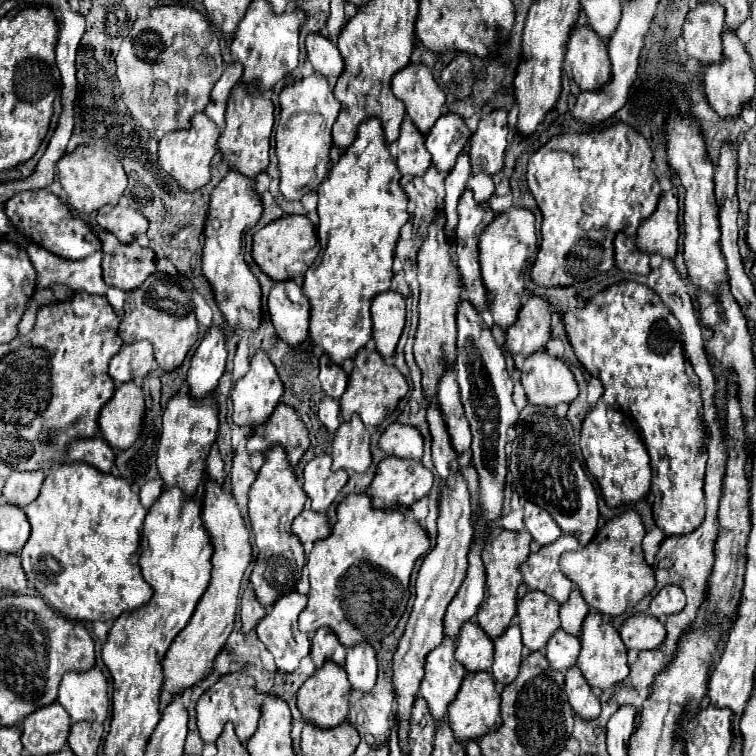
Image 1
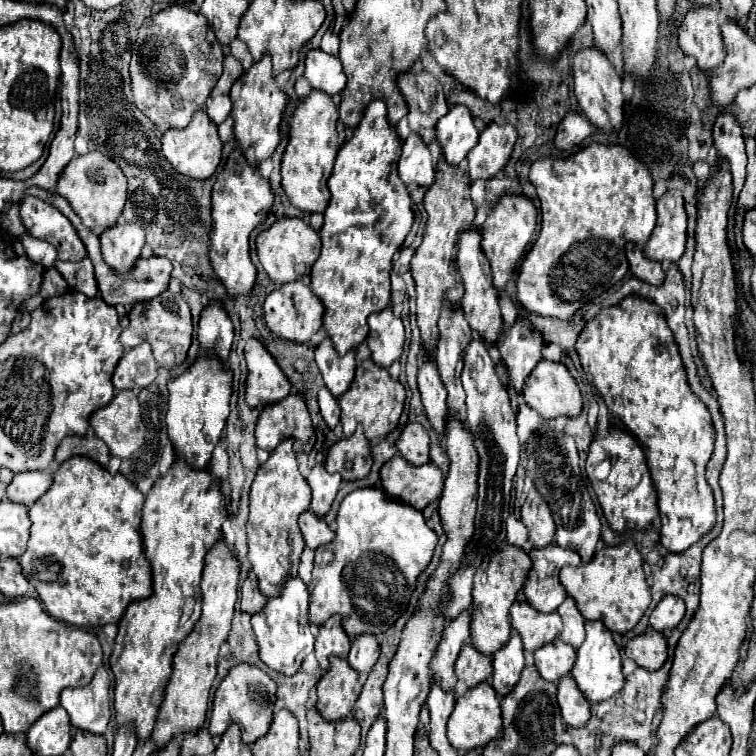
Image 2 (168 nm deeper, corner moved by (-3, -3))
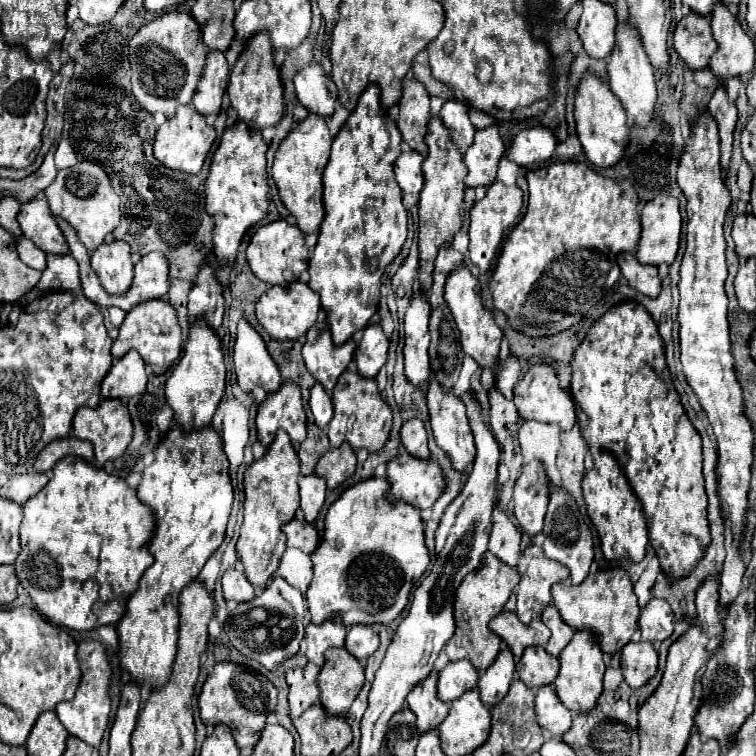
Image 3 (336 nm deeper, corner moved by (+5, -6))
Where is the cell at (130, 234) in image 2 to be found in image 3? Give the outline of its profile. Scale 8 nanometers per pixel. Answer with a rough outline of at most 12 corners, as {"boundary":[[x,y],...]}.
{"boundary":[[104,242],[92,270],[108,294],[130,290],[130,246]]}

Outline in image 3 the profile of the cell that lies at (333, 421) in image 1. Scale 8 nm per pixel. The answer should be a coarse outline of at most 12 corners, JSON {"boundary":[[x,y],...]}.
{"boundary":[[314,384],[310,408],[318,428],[328,426],[334,414],[332,398]]}

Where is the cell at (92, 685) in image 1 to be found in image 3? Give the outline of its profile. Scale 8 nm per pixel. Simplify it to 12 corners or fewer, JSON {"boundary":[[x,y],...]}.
{"boundary":[[78,642],[82,680],[56,706],[70,736],[98,748],[110,722],[104,646]]}

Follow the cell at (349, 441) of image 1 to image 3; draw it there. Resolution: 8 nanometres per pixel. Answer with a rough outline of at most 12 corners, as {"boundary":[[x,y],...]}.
{"boundary":[[346,442],[326,452],[316,474],[328,488],[356,470],[356,454]]}

